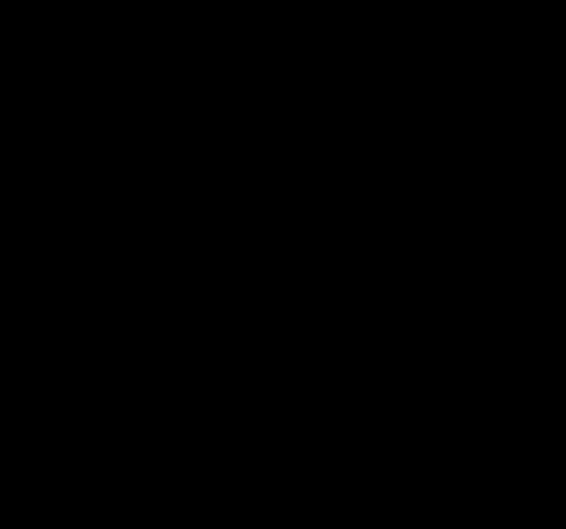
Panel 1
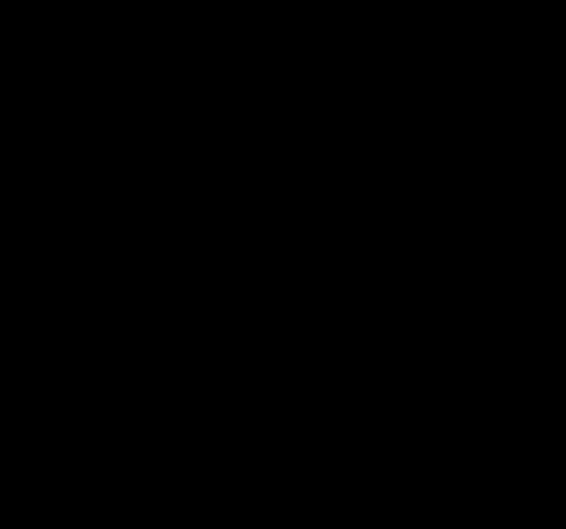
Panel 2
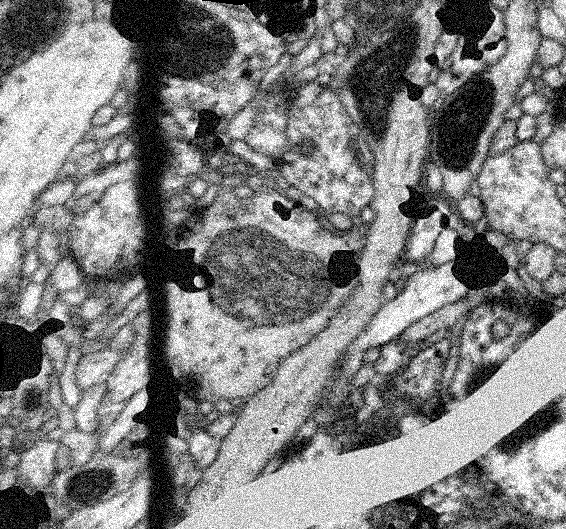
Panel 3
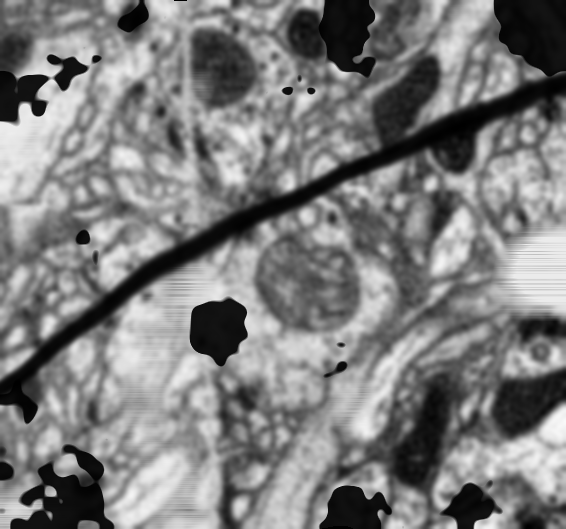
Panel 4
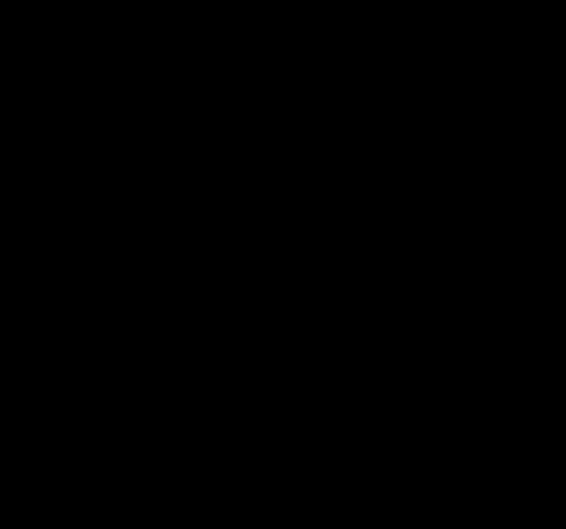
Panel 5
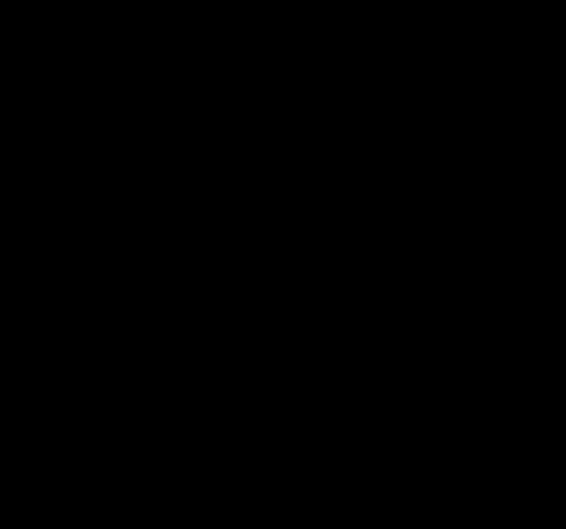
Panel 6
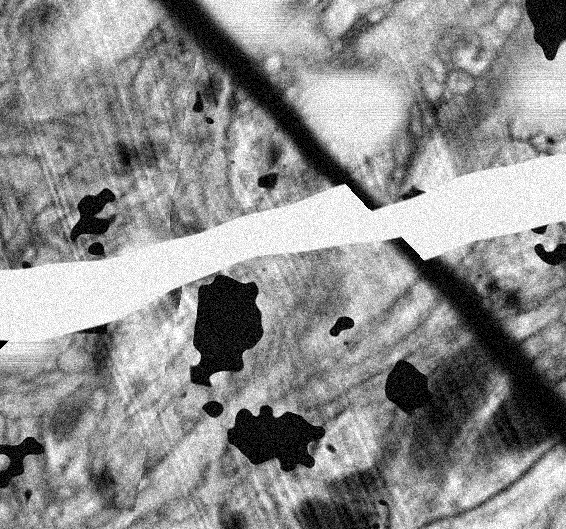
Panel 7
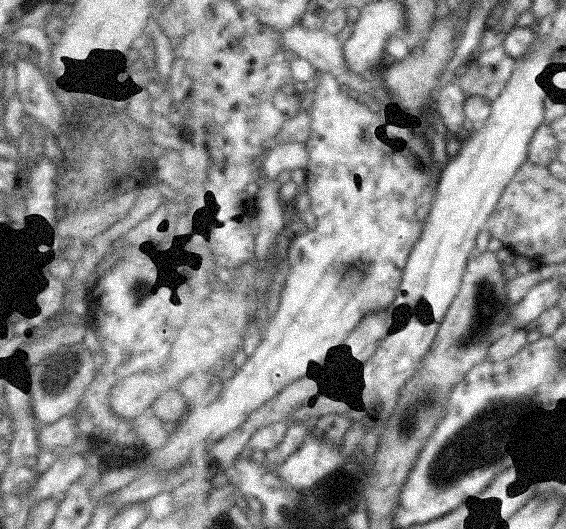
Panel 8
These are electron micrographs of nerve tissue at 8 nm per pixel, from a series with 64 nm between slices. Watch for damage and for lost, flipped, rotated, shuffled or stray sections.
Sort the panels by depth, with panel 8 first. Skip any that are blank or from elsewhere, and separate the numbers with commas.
8, 7, 4, 3

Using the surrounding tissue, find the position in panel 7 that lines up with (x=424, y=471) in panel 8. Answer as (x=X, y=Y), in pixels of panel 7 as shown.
(x=456, y=463)

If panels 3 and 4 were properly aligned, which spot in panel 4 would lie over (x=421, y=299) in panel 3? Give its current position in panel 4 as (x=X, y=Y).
(x=460, y=311)

